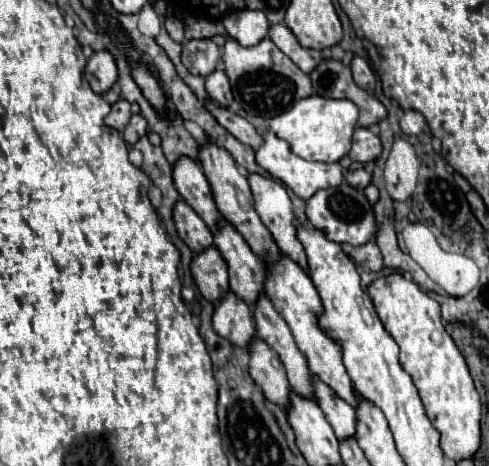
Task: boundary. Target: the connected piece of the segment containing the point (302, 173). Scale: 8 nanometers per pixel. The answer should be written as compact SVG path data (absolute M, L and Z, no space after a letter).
M271 130L263 132L263 146L255 152L255 162L267 170L273 178L281 180L287 188L291 188L299 198L307 200L311 198L317 190L321 188L331 188L331 186L339 186L343 182L343 170L341 170L341 164L335 162L335 164L325 164L325 162L309 162L309 160L303 160L299 156L295 156L291 152L291 148L287 146L285 140L277 138Z

